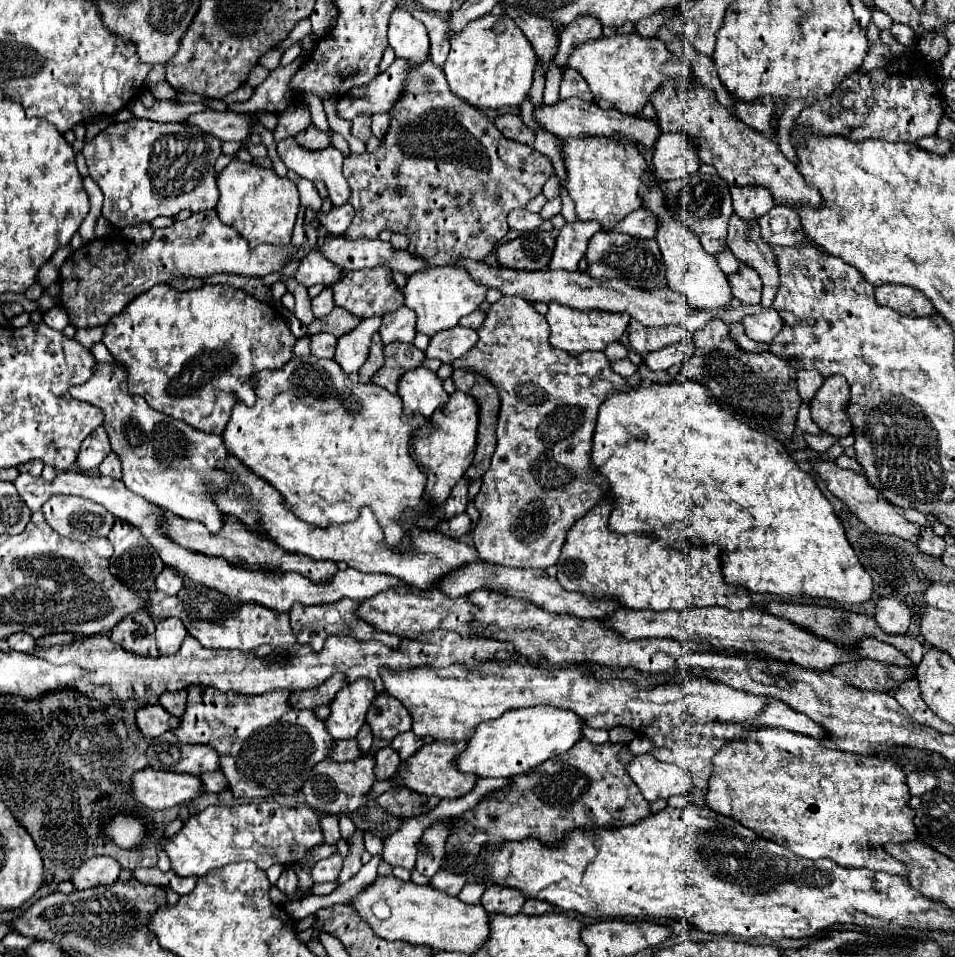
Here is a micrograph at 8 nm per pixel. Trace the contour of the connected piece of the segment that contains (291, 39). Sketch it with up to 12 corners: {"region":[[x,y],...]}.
{"region":[[302,19],[278,49],[286,51],[306,35],[312,35],[310,19]]}

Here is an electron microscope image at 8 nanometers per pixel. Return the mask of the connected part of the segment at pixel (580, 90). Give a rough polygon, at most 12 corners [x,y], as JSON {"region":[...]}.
{"region":[[566,69],[560,99],[592,101],[592,91],[574,69]]}

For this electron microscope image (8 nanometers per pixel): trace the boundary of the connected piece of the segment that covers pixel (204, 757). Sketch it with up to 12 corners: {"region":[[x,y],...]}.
{"region":[[168,731],[150,741],[156,771],[200,777],[218,771],[210,745],[184,745]]}

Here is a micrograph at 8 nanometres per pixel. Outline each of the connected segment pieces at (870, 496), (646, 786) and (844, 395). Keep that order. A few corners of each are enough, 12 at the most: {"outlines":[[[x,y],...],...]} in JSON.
{"outlines":[[[832,461],[812,469],[870,529],[918,543],[902,517],[860,473]],[[636,755],[628,775],[648,803],[692,791],[676,763]],[[842,375],[824,379],[810,401],[820,431],[846,437],[848,383]]]}

